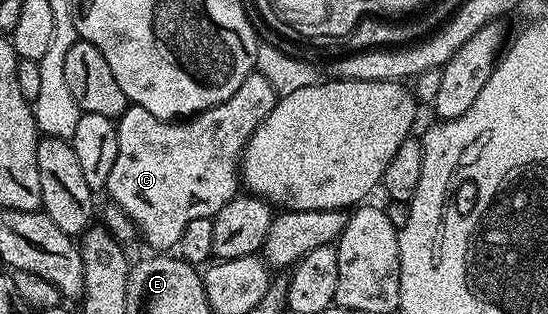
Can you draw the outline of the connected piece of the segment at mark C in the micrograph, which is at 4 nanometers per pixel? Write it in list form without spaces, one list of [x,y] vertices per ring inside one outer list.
[[[253,71],[248,78],[244,78],[240,90],[236,90],[232,98],[181,122],[161,120],[135,104],[130,104],[117,117],[116,162],[112,166],[112,174],[108,174],[105,191],[110,192],[109,199],[134,223],[137,235],[143,236],[154,247],[151,249],[173,249],[180,234],[184,234],[184,226],[188,226],[192,218],[213,218],[226,203],[239,195],[240,165],[246,139],[270,113],[276,101],[278,96],[272,90],[268,78]]]

